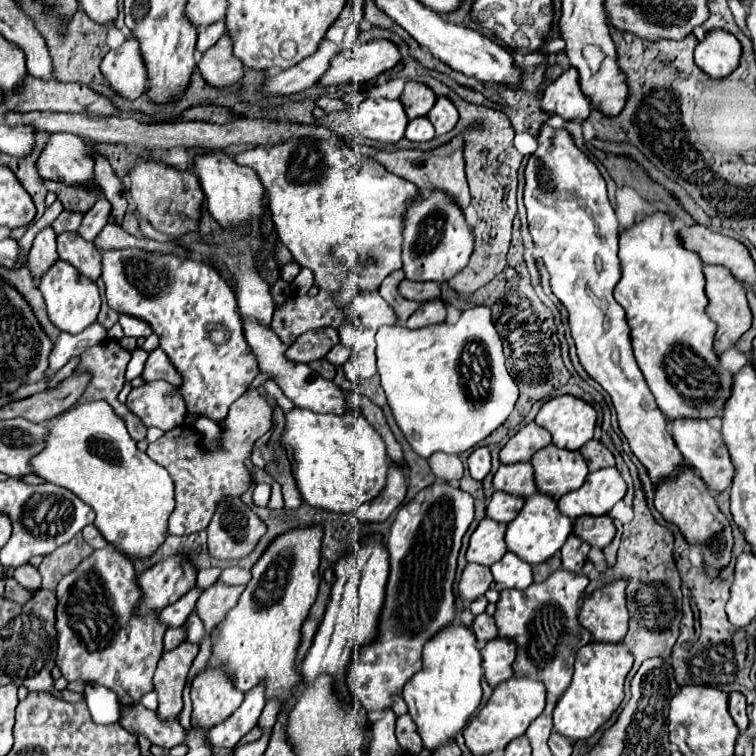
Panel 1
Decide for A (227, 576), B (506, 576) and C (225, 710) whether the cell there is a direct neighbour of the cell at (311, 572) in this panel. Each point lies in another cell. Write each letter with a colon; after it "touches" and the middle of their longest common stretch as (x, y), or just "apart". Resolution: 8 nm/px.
A: touches (250, 578)
B: apart
C: touches (228, 675)

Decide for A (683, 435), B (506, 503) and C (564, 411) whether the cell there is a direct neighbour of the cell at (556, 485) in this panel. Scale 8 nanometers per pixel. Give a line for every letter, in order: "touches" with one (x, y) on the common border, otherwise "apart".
A: apart
B: apart
C: touches (563, 447)

